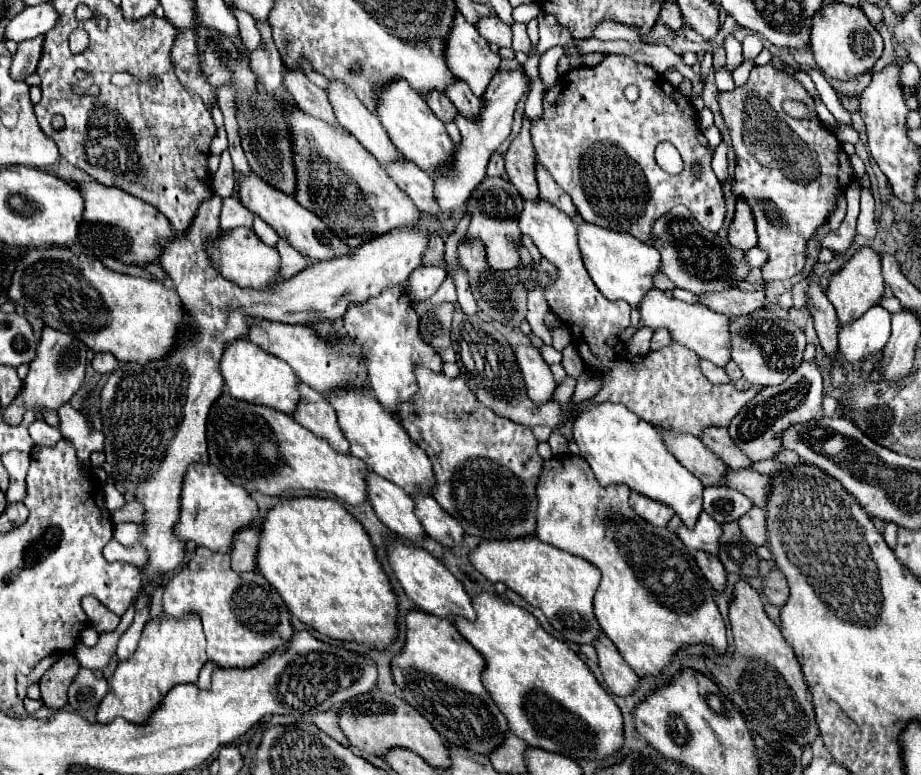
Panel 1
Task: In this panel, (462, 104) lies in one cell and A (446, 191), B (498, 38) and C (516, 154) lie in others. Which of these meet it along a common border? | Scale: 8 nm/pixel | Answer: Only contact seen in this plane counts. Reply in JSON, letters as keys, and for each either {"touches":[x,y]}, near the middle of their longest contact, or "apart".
{"A":{"touches":[470,119]},"B":"apart","C":"apart"}

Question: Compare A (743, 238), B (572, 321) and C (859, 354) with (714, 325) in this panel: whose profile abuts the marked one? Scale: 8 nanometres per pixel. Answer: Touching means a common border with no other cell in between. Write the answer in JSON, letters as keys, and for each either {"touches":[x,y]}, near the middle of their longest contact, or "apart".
{"A":"apart","B":{"touches":[688,348]},"C":"apart"}

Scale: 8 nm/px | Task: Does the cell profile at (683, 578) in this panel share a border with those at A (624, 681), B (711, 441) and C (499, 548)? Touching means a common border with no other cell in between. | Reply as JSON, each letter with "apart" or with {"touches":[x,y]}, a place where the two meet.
{"A":{"touches":[621,655]},"B":"apart","C":{"touches":[587,561]}}

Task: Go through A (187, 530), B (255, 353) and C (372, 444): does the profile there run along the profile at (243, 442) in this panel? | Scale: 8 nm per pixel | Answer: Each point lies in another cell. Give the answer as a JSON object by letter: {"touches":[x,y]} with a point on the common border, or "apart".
{"A":{"touches":[229,479]},"B":{"touches":[257,404]},"C":{"touches":[359,459]}}

